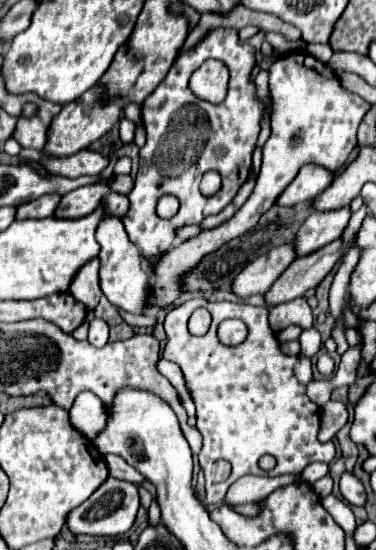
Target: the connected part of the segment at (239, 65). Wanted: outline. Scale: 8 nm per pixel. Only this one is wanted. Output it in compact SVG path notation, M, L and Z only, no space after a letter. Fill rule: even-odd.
M216 28L210 30L192 50L182 52L172 64L168 76L158 84L158 88L144 100L142 118L146 128L146 144L140 148L140 168L136 176L136 186L130 192L130 210L124 216L124 228L132 244L142 250L144 260L152 260L162 252L170 250L176 244L176 232L182 226L200 224L206 216L222 212L238 188L244 184L248 168L252 166L252 152L262 128L264 114L272 114L272 100L256 100L256 86L250 82L252 68L256 66L256 48L250 44L242 44L238 40L236 28ZM206 60L220 60L228 66L230 82L224 104L208 104L198 100L188 88L188 80L192 76L192 66L200 66ZM194 104L206 112L210 134L208 140L194 138L190 134L190 122L198 122L194 118L182 116L182 110ZM218 170L222 174L222 188L218 194L204 198L198 194L198 184L204 172ZM164 194L174 194L180 198L180 210L174 218L162 220L156 216L156 202Z

